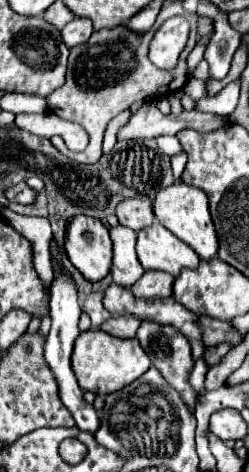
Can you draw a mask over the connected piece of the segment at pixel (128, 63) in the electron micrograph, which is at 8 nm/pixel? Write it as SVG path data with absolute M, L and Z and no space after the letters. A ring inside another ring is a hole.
M127 24L115 26L115 28L103 28L91 34L87 44L79 44L71 48L69 54L69 66L67 66L67 82L55 90L51 96L47 96L49 110L63 120L81 124L89 134L89 146L85 152L71 152L61 136L51 138L55 148L63 154L67 154L71 160L81 164L93 164L101 158L101 144L103 144L103 132L113 116L123 112L123 108L129 108L133 102L149 96L169 96L183 88L187 80L185 62L179 62L173 70L161 70L157 68L149 58L149 42L153 38L155 30L151 28L147 32L147 44L145 34L135 34L127 28Z

